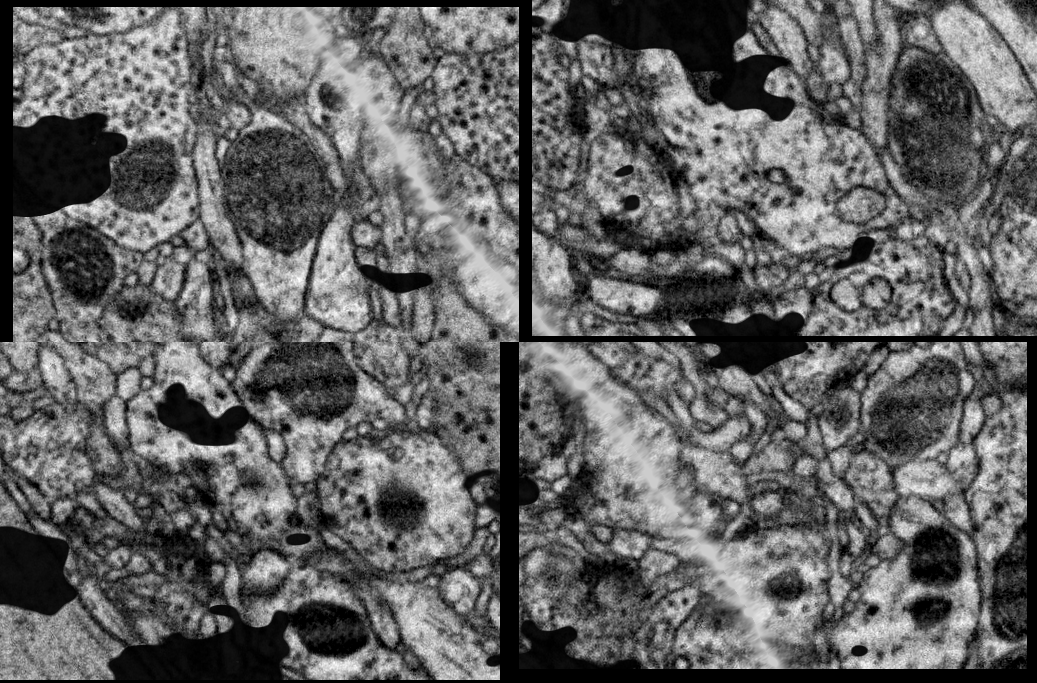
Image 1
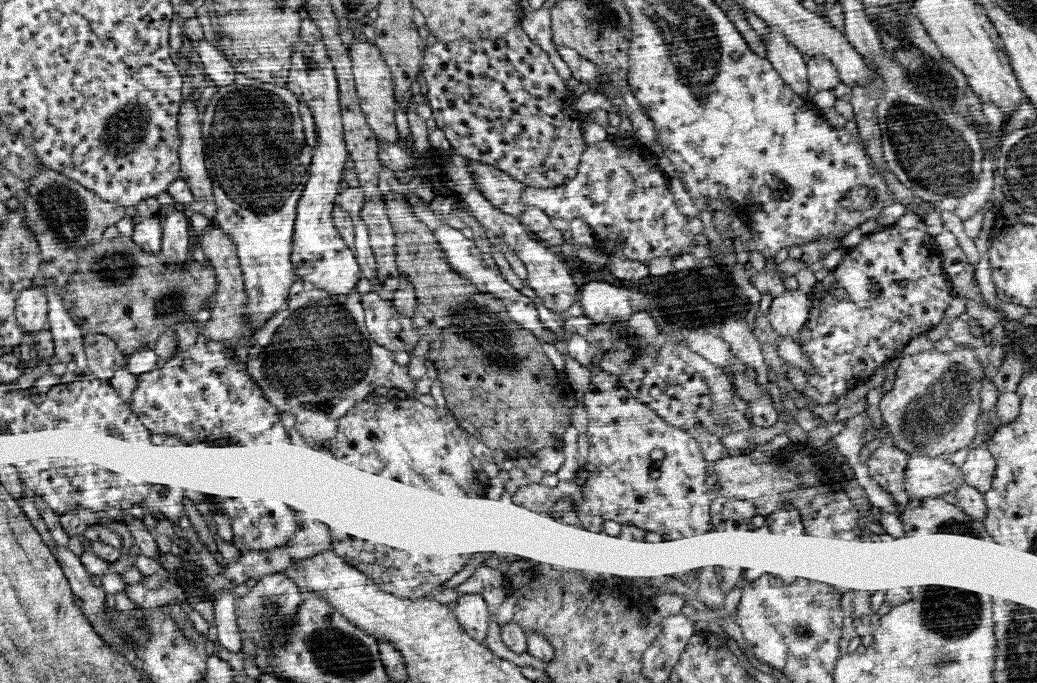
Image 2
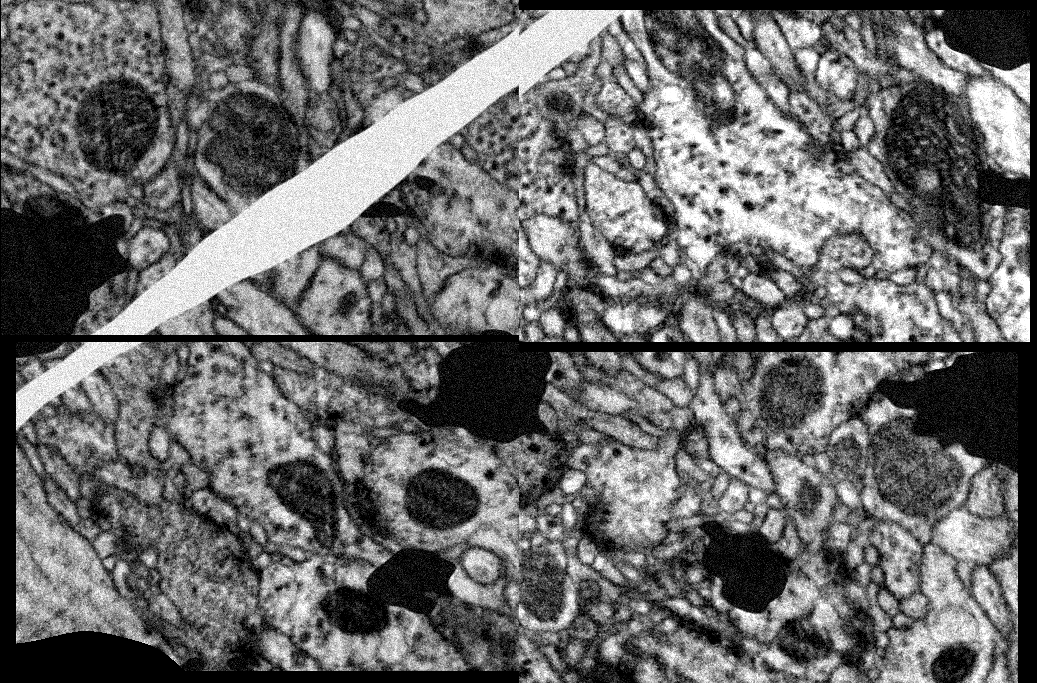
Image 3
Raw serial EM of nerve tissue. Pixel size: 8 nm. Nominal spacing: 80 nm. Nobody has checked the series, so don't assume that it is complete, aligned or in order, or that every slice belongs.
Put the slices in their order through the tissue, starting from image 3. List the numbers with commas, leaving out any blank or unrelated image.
3, 1, 2

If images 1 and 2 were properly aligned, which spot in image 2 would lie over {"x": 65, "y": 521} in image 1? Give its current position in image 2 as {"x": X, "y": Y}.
{"x": 74, "y": 535}

